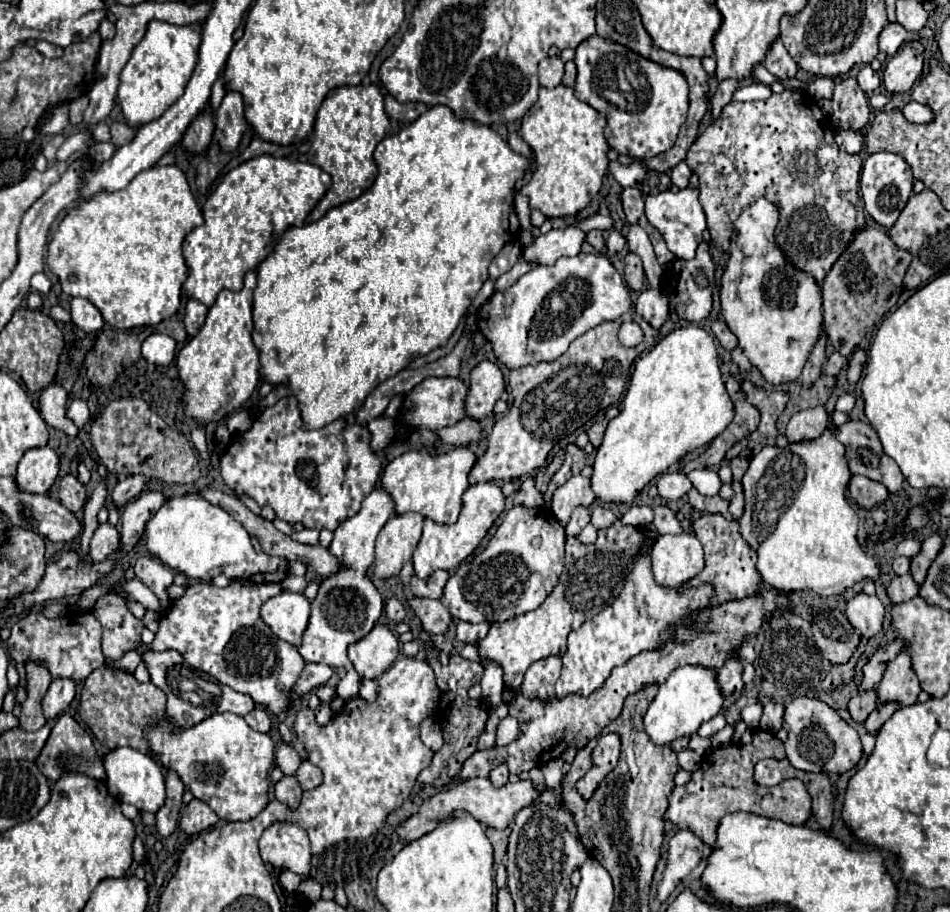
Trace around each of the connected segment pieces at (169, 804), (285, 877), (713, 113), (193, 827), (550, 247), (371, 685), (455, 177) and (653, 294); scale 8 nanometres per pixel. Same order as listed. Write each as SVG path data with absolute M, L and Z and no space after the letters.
M168 772L168 776L166 776L166 802L156 812L156 828L158 828L160 836L168 836L172 832L170 828L176 828L180 808L182 808L182 792L184 792L184 784L180 782L180 778L174 772Z
M286 870L286 872L280 874L280 884L282 884L288 892L294 892L300 882L302 882L302 878L300 878L298 874L294 874L294 872L288 872L288 870Z
M724 80L724 82L720 82L714 98L710 100L710 118L712 120L718 118L718 114L722 112L722 108L732 100L732 94L734 94L736 88L738 88L736 80Z
M192 800L186 808L184 808L184 812L182 812L182 818L180 818L180 830L184 832L184 834L188 834L188 836L192 836L192 834L198 834L198 832L202 832L202 830L206 830L206 828L212 828L214 824L218 824L218 816L214 814L214 810L208 806L208 804L204 804L202 800Z
M566 226L562 230L550 230L542 234L524 248L526 260L538 260L544 266L552 266L562 256L578 256L582 252L582 242L586 240L586 232L578 230L578 226Z
M360 680L360 696L368 702L376 698L376 682L374 680Z
M432 106L414 122L410 122L402 132L384 138L374 150L374 160L378 164L378 176L362 196L328 210L312 224L302 228L288 228L282 240L276 244L274 252L256 270L258 286L254 290L252 338L260 350L260 374L270 384L290 384L290 390L298 398L302 420L308 430L320 430L322 426L328 426L330 422L350 414L378 384L404 370L414 358L426 356L434 348L446 346L466 308L488 280L488 264L502 250L502 246L514 240L520 232L520 220L514 210L514 184L516 180L524 178L530 162L526 156L514 152L508 142L490 126L478 124L472 118L456 118L448 106Z
M644 290L636 300L636 312L658 330L668 318L668 298L662 290Z

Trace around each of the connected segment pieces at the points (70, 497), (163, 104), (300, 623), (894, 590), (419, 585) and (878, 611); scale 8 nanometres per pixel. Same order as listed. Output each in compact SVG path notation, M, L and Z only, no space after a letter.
M66 474L60 480L60 488L58 488L58 498L60 502L70 510L70 512L78 512L84 508L86 504L86 488L84 484L74 476L74 474Z
M160 20L148 24L146 36L136 44L130 60L120 72L118 102L128 124L148 124L160 118L184 94L186 82L198 64L200 28L200 24L174 26Z
M278 594L266 600L260 608L260 616L270 630L294 646L300 644L300 638L308 626L308 614L310 602L304 594Z
M910 574L896 576L890 582L890 586L886 588L886 592L894 604L902 604L902 602L912 600L914 596L918 596L918 590L920 590L920 586L914 582L914 578Z
M436 570L434 574L430 574L426 580L420 580L418 576L412 576L412 592L414 596L426 596L426 598L440 598L442 596L442 588L448 580L448 572L444 570Z
M860 592L846 600L846 616L855 632L863 638L870 638L882 630L884 606L876 596Z

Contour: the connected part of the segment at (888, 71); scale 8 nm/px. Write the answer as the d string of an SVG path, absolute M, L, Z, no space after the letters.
M904 42L898 52L888 60L882 80L890 94L908 92L914 82L922 76L924 48L920 42Z

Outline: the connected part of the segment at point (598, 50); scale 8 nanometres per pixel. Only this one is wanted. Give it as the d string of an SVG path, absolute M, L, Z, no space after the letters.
M600 36L586 38L574 56L578 80L576 98L590 104L606 118L606 142L618 154L630 158L654 158L670 150L688 114L688 84L676 70L662 68L622 44Z

